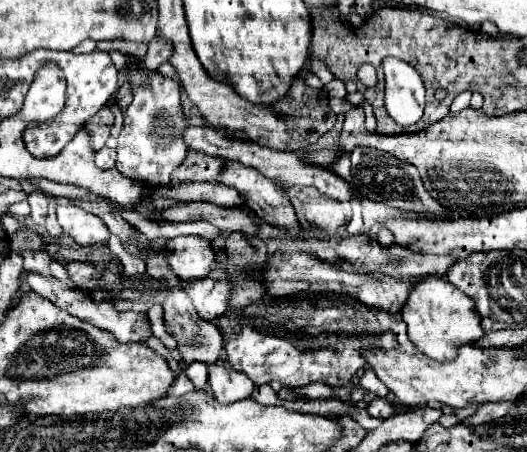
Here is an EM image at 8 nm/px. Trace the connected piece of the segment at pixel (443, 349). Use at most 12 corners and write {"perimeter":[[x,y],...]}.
{"perimeter":[[444,278],[414,286],[408,336],[438,362],[486,334],[474,300]]}

